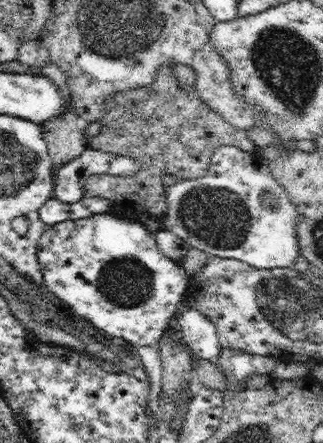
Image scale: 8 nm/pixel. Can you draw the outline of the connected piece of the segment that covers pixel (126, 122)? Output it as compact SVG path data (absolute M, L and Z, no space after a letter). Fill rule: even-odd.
M161 65L149 88L119 92L109 97L104 113L103 122L107 121L113 127L101 128L101 133L89 139L89 147L132 157L140 163L140 172L131 177L91 175L89 181L86 181L84 193L91 197L127 203L129 209L133 203L137 211L145 211L153 217L157 217L157 213L161 217L166 209L162 175L197 179L205 175L217 147L235 146L248 152L253 152L255 147L247 130L237 129L225 121L199 98L194 86L179 87L173 67L169 65Z

